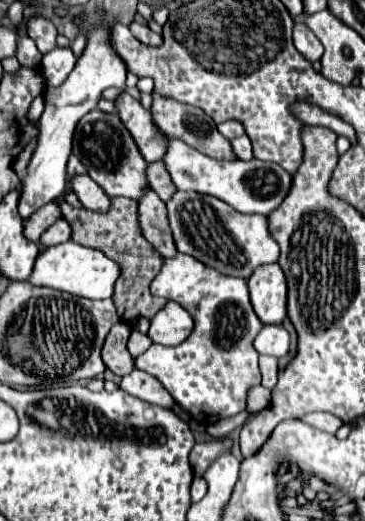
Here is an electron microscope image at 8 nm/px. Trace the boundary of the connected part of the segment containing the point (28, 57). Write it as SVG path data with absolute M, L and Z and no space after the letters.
M25 31L19 33L19 41L17 41L17 61L29 69L39 67L43 55L35 49L35 43L31 41L29 35L25 35Z

